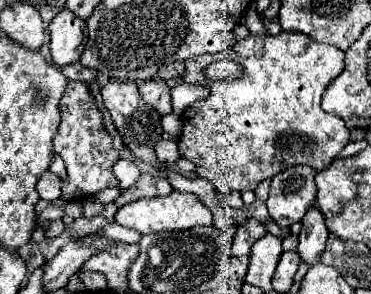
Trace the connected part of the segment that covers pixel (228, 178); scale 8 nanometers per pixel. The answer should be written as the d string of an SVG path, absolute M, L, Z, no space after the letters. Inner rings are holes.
M280 32L278 36L270 36L270 34L268 34L268 36L248 36L246 40L238 40L236 50L232 50L232 56L227 58L238 62L238 64L244 68L244 72L240 74L238 80L232 80L232 82L208 82L208 80L202 76L202 68L208 66L210 62L218 60L218 54L204 54L204 56L190 58L190 60L186 62L186 74L182 76L184 82L198 82L200 86L206 86L206 88L210 90L210 96L204 98L204 100L194 102L192 106L188 106L188 108L182 112L184 130L182 130L182 136L180 136L180 140L178 140L178 150L180 150L180 154L182 154L186 160L190 160L190 162L196 164L194 174L200 176L200 178L210 180L210 182L214 184L214 188L218 190L218 194L224 196L224 194L230 194L232 190L256 190L256 186L258 186L262 180L272 178L272 176L276 176L278 172L282 172L282 170L286 170L286 168L292 168L292 166L296 166L296 164L310 164L312 168L322 170L322 166L328 166L328 162L332 162L332 160L340 154L340 150L350 142L350 130L344 126L344 122L342 122L338 116L328 114L328 112L324 112L324 110L320 108L322 92L328 88L328 84L330 84L330 82L342 72L342 68L344 68L344 52L342 52L342 50L338 50L338 48L332 46L332 44L320 44L320 42L308 38L308 36L304 36L304 34L300 34L300 32Z

